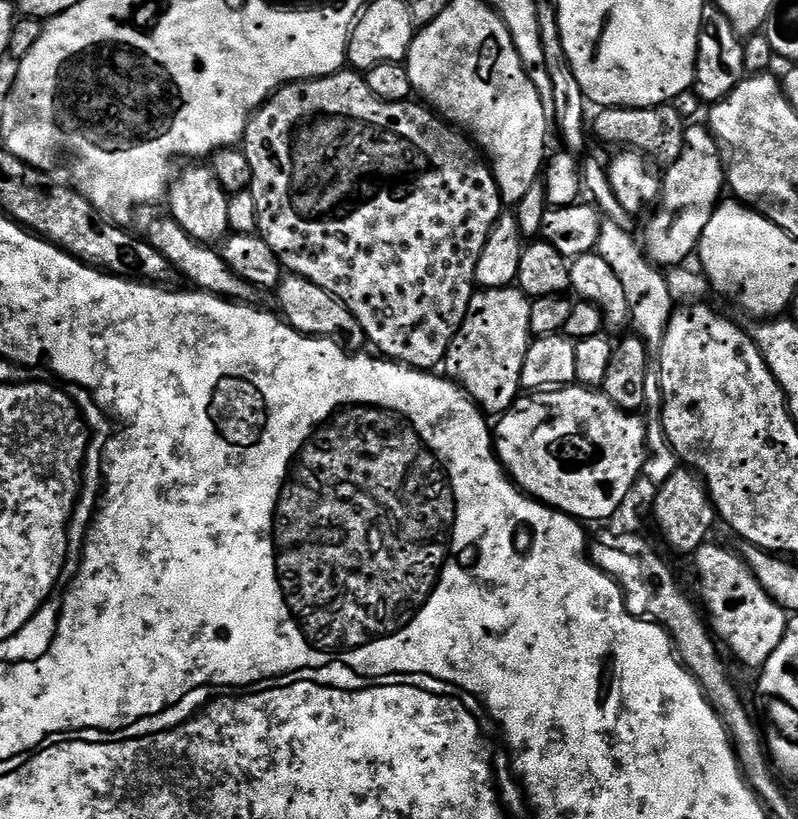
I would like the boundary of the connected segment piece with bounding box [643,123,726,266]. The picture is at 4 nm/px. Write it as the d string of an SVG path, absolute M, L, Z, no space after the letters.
M703 123L700 124L694 125L693 128L692 125L685 127L682 154L678 154L676 161L667 165L665 172L668 173L663 173L660 199L655 209L656 217L649 222L648 229L644 232L648 258L657 266L683 265L686 261L684 259L699 249L702 230L706 230L706 222L710 222L717 204L721 203L720 191L725 191L726 188L726 164L722 159L721 145L711 131Z

